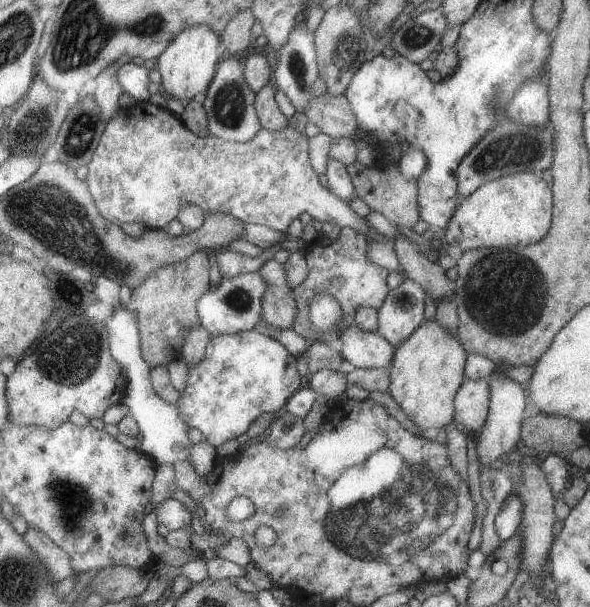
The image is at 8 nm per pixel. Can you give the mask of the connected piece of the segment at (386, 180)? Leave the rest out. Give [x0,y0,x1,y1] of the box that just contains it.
[345,161,420,228]

